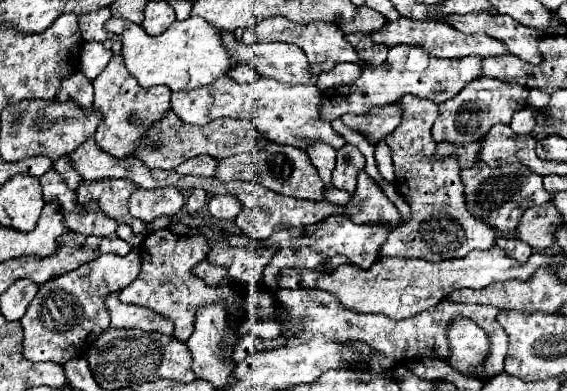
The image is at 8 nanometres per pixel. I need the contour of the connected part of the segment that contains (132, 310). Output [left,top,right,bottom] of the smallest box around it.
[106,292,174,334]

